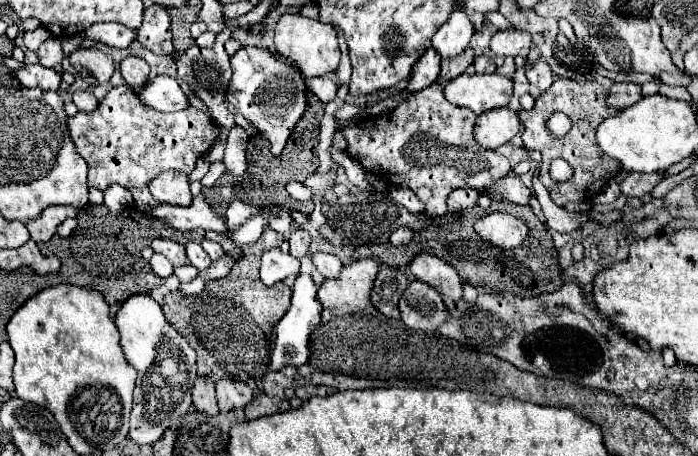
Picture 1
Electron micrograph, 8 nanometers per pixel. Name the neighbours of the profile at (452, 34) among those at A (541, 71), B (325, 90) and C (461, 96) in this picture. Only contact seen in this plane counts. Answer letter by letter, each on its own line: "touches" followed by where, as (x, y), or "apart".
A: apart
B: apart
C: apart

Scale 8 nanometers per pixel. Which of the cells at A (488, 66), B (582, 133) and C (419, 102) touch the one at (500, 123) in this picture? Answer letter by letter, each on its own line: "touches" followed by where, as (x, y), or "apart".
A: apart
B: touches (519, 120)
C: touches (476, 140)

